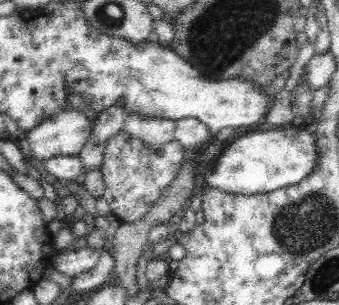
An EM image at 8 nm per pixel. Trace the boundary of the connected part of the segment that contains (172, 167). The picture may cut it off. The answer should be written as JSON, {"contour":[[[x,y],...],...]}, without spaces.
{"contour":[[[120,130],[108,141],[104,151],[100,172],[104,180],[103,198],[107,201],[110,213],[122,223],[134,223],[145,213],[179,174],[185,149],[177,139],[160,146],[159,150],[150,150],[144,142],[132,138]]]}

